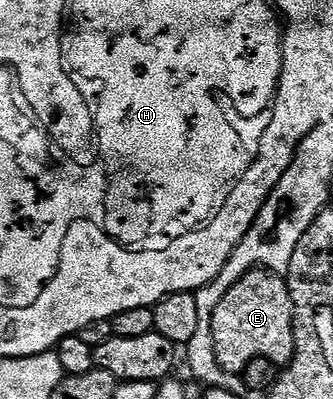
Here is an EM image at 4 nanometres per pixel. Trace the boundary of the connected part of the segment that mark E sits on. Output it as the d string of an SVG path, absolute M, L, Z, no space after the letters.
M257 268L252 270L214 308L212 317L212 347L218 356L218 364L228 374L243 375L246 364L255 358L265 358L275 362L277 366L284 368L292 361L296 351L296 341L294 340L294 320L292 319L292 297L288 291L287 281L281 275L274 274L270 270Z

